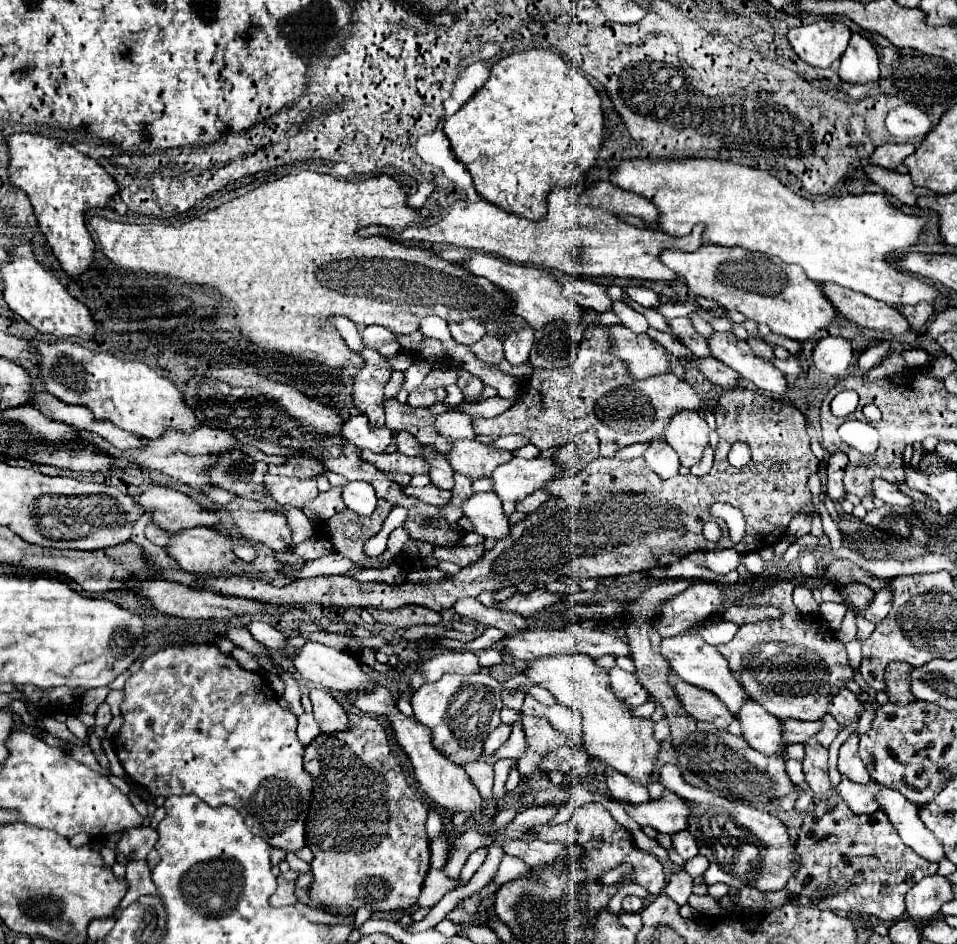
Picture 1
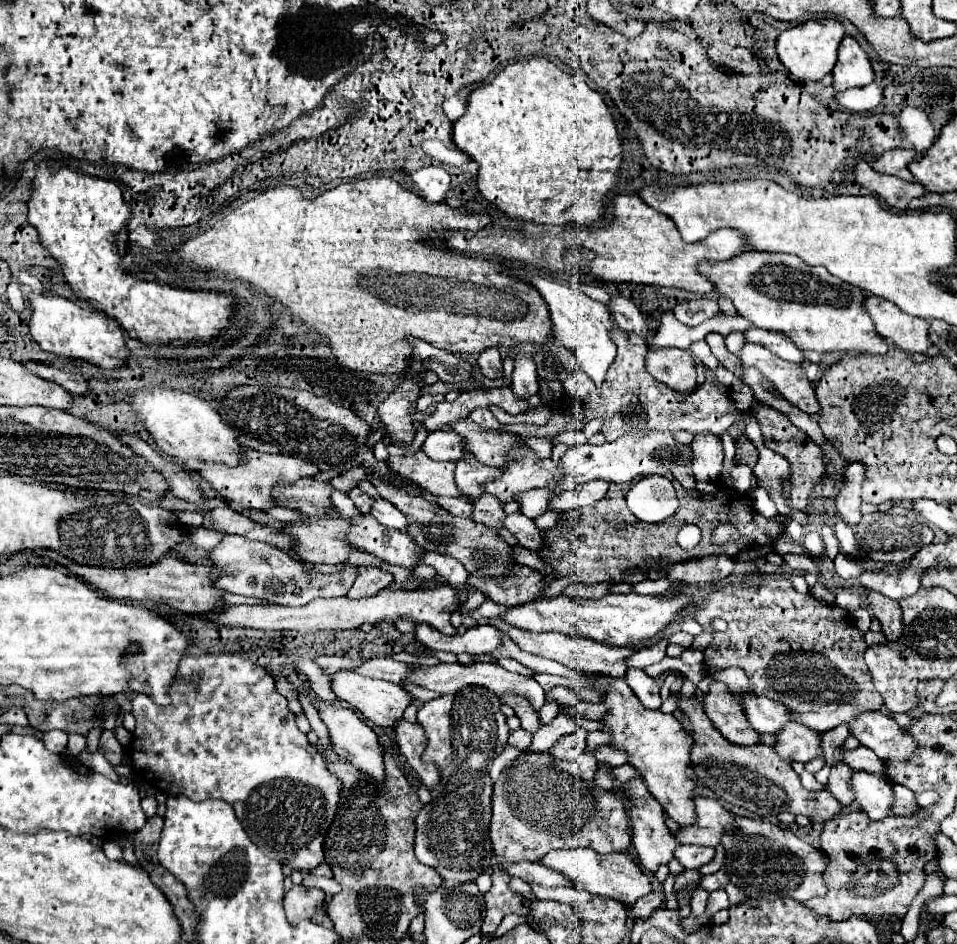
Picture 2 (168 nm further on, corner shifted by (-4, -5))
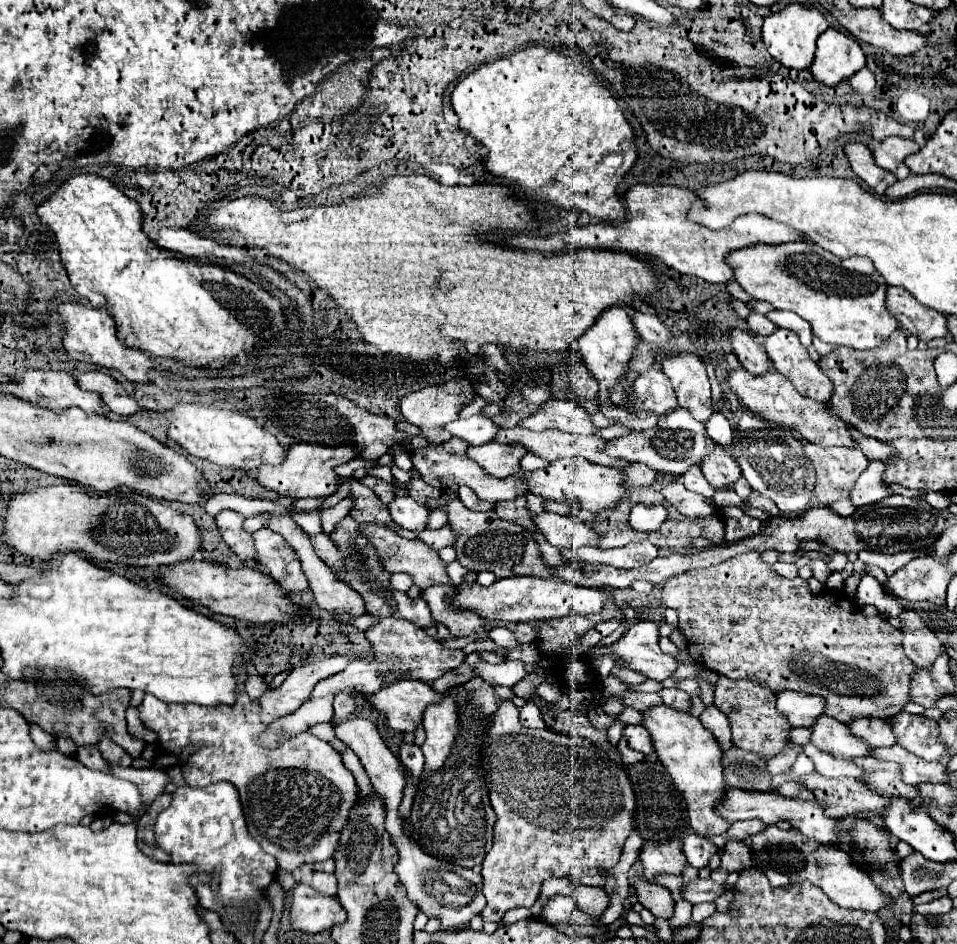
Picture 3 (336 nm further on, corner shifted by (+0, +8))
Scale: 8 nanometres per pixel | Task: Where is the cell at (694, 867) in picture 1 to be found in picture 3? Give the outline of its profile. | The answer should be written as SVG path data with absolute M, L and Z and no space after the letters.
M738 821L728 829L728 833L724 833L724 837L726 841L738 841L738 839L746 839L752 833L762 831L764 827L766 825L762 821Z

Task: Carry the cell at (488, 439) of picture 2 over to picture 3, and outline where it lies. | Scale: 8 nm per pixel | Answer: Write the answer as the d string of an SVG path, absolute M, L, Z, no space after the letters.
M512 427L512 429L502 429L494 437L494 441L508 443L508 445L514 445L514 443L522 445L546 461L554 461L562 457L584 457L588 461L610 465L610 467L626 465L626 461L616 461L608 457L606 453L602 453L600 447L604 439L594 437L594 435L572 435L558 429L530 431L524 427Z

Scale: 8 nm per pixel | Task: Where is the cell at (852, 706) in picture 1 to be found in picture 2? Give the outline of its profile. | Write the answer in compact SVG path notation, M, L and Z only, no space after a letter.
M882 712L862 714L848 726L858 742L874 750L882 760L906 762L906 758L912 758L912 754L918 750L918 740Z

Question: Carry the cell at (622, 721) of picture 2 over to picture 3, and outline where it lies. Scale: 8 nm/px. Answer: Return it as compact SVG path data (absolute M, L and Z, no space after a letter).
M664 703L644 709L640 725L650 733L650 741L658 761L674 779L674 787L682 793L682 799L686 801L690 827L700 835L724 833L730 827L730 823L722 821L722 817L714 813L714 805L718 805L718 801L722 799L722 793L726 791L726 779L722 773L722 761L720 761L722 749L716 737L712 735L712 731L704 727L698 717L692 717L690 713L678 711Z

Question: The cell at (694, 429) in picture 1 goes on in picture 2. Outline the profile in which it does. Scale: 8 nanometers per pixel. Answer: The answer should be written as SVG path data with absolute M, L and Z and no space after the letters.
M696 434L690 448L694 450L692 472L698 482L716 482L722 474L724 448L714 434Z

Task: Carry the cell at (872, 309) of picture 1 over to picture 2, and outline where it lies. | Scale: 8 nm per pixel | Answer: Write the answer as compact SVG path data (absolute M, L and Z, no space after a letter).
M868 296L866 308L870 310L870 316L884 340L900 346L906 352L926 352L932 348L928 336L930 326L926 320L914 318L878 296Z

